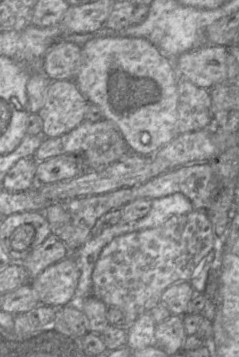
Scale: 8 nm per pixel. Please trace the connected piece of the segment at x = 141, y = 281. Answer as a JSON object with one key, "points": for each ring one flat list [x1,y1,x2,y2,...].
{"points":[[193,209,186,214,174,215,161,226,126,233,112,239,101,251,92,273,92,296,108,307,116,307,125,317,126,330,140,315,150,312,160,303,163,291,178,281,189,281,196,275,196,268,211,252,217,236,206,211]]}

